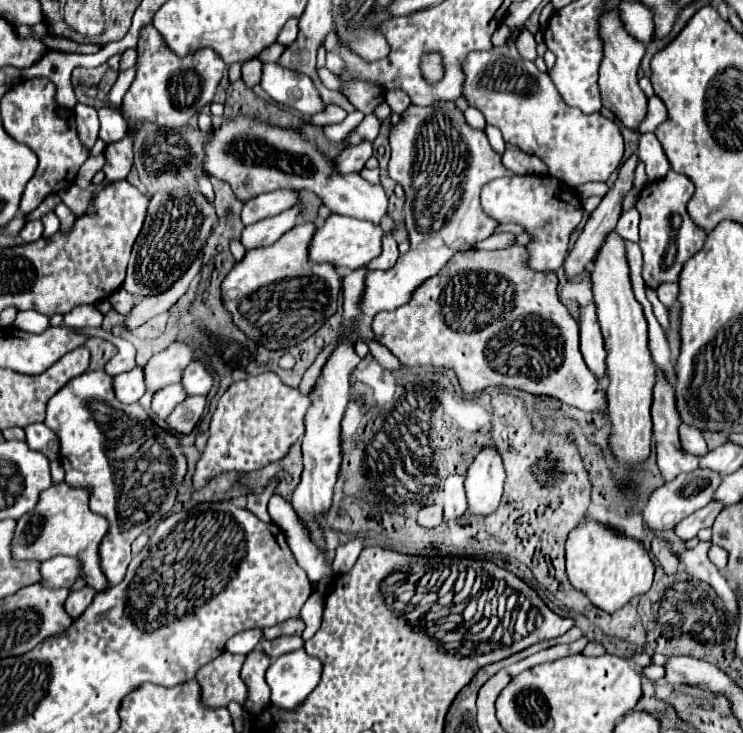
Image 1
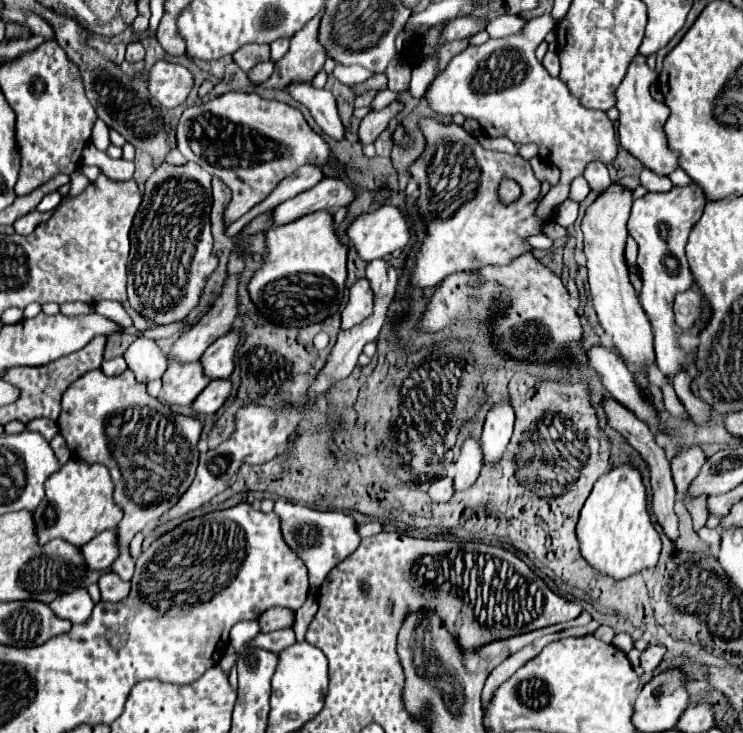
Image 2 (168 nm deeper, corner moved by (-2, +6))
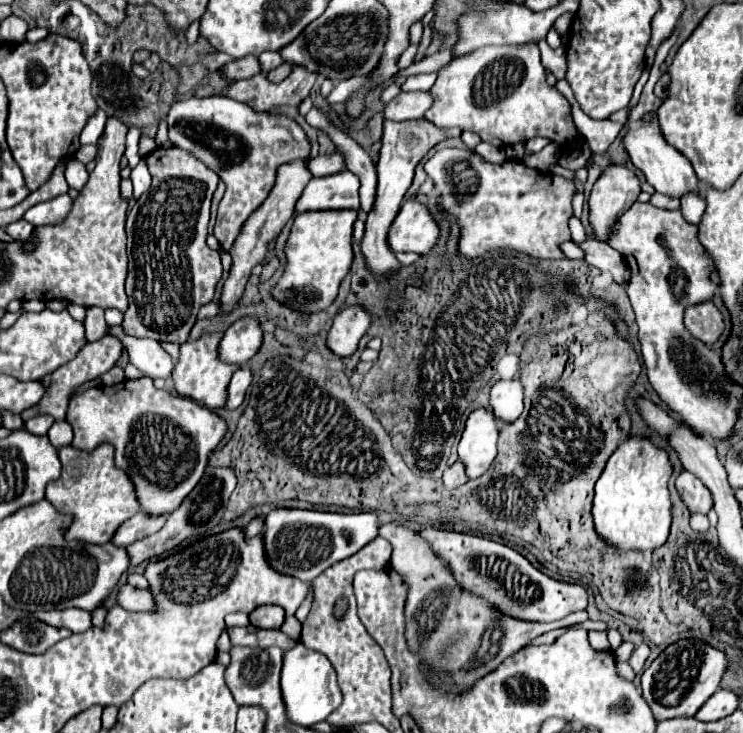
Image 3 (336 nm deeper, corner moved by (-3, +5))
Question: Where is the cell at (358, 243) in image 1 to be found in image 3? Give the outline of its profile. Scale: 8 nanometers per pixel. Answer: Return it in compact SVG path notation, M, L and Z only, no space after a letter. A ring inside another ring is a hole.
M405 201L389 231L389 247L393 251L415 251L425 255L437 245L439 235L439 225L427 205Z

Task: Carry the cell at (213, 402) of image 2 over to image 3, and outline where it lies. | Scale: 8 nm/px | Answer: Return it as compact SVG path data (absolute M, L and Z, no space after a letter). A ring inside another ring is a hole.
M243 365L231 379L229 383L229 397L227 397L227 409L237 409L243 399L245 399L245 393L247 393L247 387L251 385L251 369L247 365Z

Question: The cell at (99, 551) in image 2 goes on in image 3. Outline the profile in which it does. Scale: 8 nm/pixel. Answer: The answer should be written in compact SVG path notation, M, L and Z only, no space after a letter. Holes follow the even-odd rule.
M137 513L137 515L127 519L119 527L119 531L113 537L113 543L117 547L127 547L129 543L133 543L137 539L153 535L153 533L157 533L165 525L165 519L167 519L167 515L153 517L153 515L147 515L147 513Z

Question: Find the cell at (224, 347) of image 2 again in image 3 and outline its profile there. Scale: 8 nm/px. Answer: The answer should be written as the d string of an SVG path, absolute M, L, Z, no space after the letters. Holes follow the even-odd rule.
M241 317L227 331L221 341L221 359L227 363L247 363L261 347L263 331L257 317Z

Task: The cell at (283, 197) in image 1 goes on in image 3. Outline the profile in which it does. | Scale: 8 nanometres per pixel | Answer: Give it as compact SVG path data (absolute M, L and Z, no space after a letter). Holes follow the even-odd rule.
M331 153L331 155L319 155L315 159L309 159L309 171L313 177L325 177L333 175L345 169L345 157L341 153Z

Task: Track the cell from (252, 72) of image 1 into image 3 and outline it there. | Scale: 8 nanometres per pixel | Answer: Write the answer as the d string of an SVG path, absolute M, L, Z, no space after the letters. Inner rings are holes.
M283 63L283 65L279 65L277 69L269 71L269 73L267 73L267 79L269 79L271 83L279 83L279 81L283 81L285 77L289 77L291 69L293 69L293 67L291 67L289 63Z

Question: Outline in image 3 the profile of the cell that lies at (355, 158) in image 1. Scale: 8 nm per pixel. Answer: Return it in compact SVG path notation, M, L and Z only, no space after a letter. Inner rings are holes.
M429 91L401 93L391 103L387 103L385 119L393 119L393 121L419 119L431 105L433 105L433 95Z

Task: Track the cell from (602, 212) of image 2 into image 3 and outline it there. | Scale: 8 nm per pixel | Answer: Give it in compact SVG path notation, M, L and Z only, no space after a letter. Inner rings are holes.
M609 165L589 197L589 221L595 229L595 237L605 241L613 223L637 201L641 183L633 171L623 165Z

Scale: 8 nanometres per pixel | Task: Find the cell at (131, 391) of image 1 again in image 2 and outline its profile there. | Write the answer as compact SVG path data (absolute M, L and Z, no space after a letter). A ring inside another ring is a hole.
M138 336L124 352L124 358L128 362L128 368L134 372L136 380L144 384L162 378L162 374L166 372L166 354L162 354L162 350L150 338Z

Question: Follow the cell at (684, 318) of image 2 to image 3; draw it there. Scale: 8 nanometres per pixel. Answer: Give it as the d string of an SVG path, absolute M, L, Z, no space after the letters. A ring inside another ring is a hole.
M707 301L703 305L693 305L685 311L685 327L693 337L701 339L707 345L713 345L723 335L725 321L721 311L711 301Z

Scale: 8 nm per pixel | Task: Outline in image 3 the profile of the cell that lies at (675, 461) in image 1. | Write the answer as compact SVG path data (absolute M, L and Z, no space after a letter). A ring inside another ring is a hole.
M683 471L677 477L675 487L691 513L707 513L713 507L713 499L709 495L709 489L693 473Z

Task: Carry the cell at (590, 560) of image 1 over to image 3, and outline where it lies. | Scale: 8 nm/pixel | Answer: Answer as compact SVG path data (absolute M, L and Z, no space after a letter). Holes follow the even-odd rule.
M629 435L609 457L597 485L593 501L593 519L597 533L619 551L653 551L667 541L671 525L669 477L673 463L669 453L653 441Z

